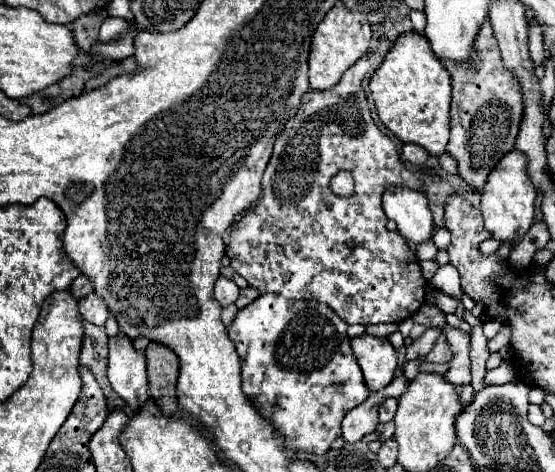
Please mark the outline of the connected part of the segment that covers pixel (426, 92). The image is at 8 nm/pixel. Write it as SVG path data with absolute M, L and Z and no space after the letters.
M417 32L401 34L385 56L381 68L371 76L369 88L381 122L401 142L417 144L433 156L441 156L445 152L449 140L451 76L445 66L435 60L425 36Z

